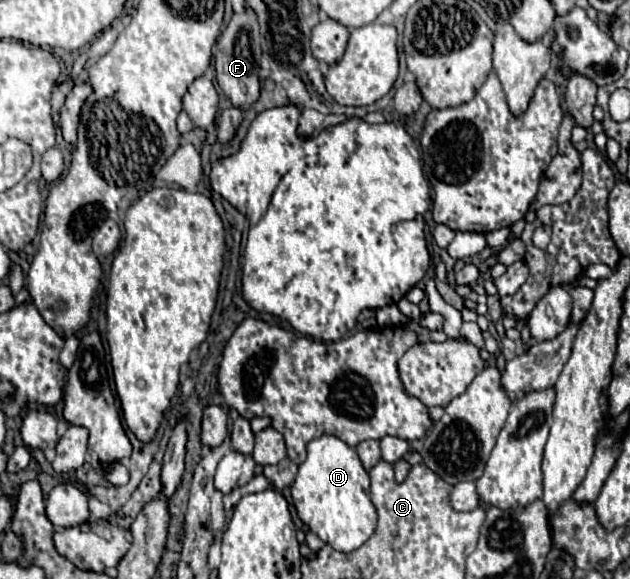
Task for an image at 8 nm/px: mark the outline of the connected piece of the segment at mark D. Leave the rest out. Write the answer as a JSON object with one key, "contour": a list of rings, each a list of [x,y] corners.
{"contour":[[[330,434],[310,440],[306,452],[308,456],[300,464],[296,480],[290,486],[296,514],[322,542],[338,552],[352,552],[362,546],[376,528],[376,508],[368,496],[368,472],[360,466],[356,450]]]}

